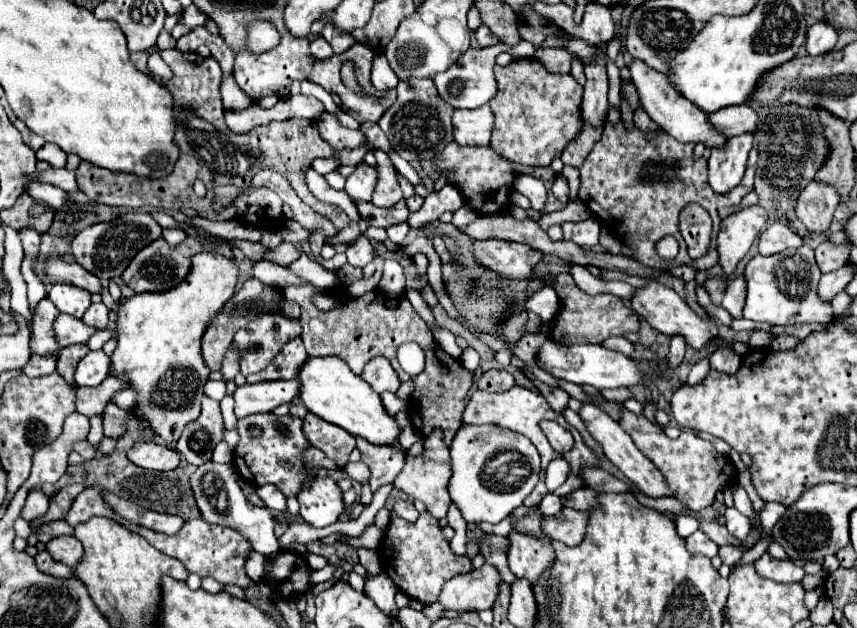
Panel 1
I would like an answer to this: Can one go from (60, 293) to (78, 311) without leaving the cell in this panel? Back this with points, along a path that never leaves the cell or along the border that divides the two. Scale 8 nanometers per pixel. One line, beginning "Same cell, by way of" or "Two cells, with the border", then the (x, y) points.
Same cell, by way of (80, 308)

